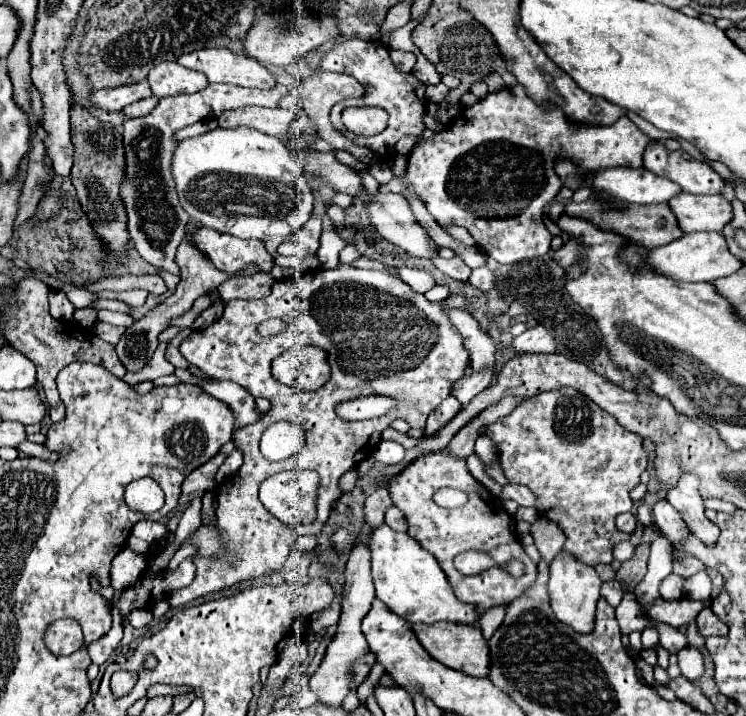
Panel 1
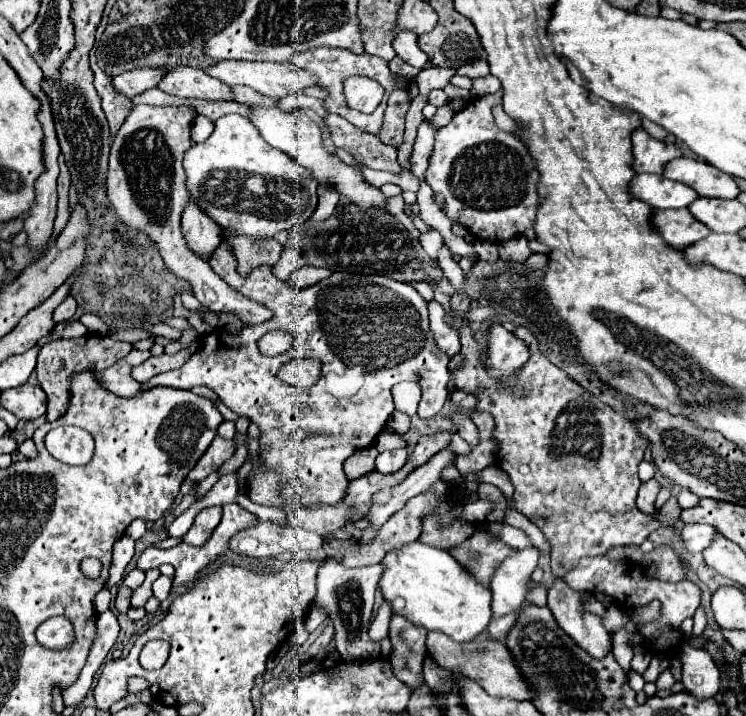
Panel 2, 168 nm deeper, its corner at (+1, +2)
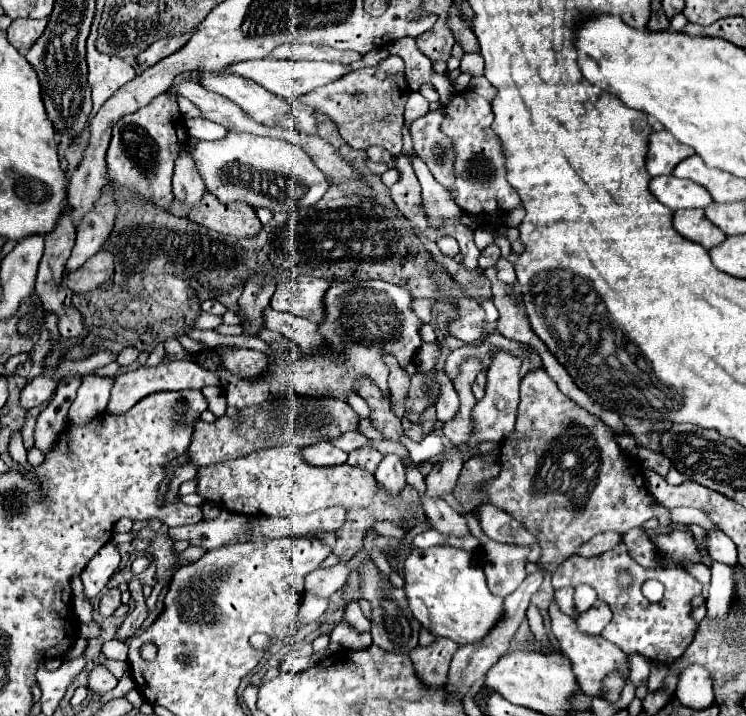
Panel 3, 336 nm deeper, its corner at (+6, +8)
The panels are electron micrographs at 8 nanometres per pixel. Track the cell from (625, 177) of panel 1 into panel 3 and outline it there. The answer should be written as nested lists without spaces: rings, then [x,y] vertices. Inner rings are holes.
[[[657,176],[651,180],[649,188],[655,198],[671,210],[707,208],[713,202],[711,194],[703,186],[689,180],[679,180],[675,176]]]

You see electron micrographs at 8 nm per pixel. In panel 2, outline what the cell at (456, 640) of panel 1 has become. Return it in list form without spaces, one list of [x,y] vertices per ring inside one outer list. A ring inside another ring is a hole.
[[[428,632],[426,648],[428,648],[428,656],[434,658],[434,662],[440,668],[446,668],[454,674],[464,674],[470,680],[480,682],[480,686],[490,696],[530,700],[530,688],[526,688],[526,684],[522,684],[522,676],[518,676],[518,668],[514,668],[508,648],[502,642],[486,636],[486,632],[482,632],[478,638],[474,638],[470,642],[462,642],[462,644],[452,640],[450,636],[442,636],[442,632]]]

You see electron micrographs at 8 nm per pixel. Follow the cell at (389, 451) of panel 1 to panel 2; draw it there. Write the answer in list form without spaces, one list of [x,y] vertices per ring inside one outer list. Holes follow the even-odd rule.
[[[402,448],[380,452],[378,458],[376,458],[376,470],[382,472],[382,474],[392,474],[398,468],[402,468],[402,464],[406,462],[406,456],[408,456],[408,452],[402,450]]]

